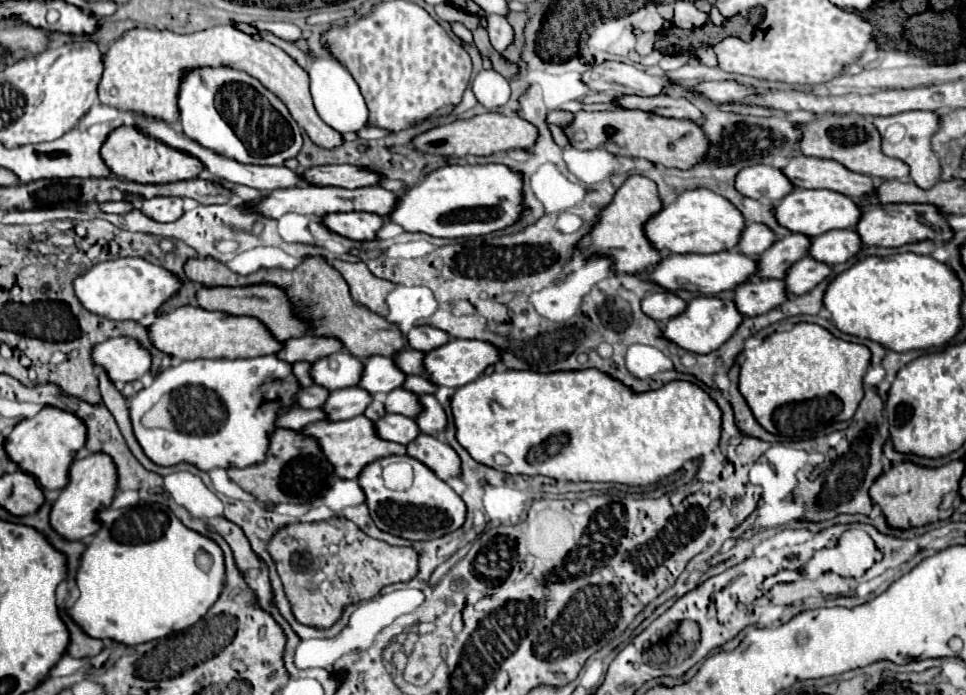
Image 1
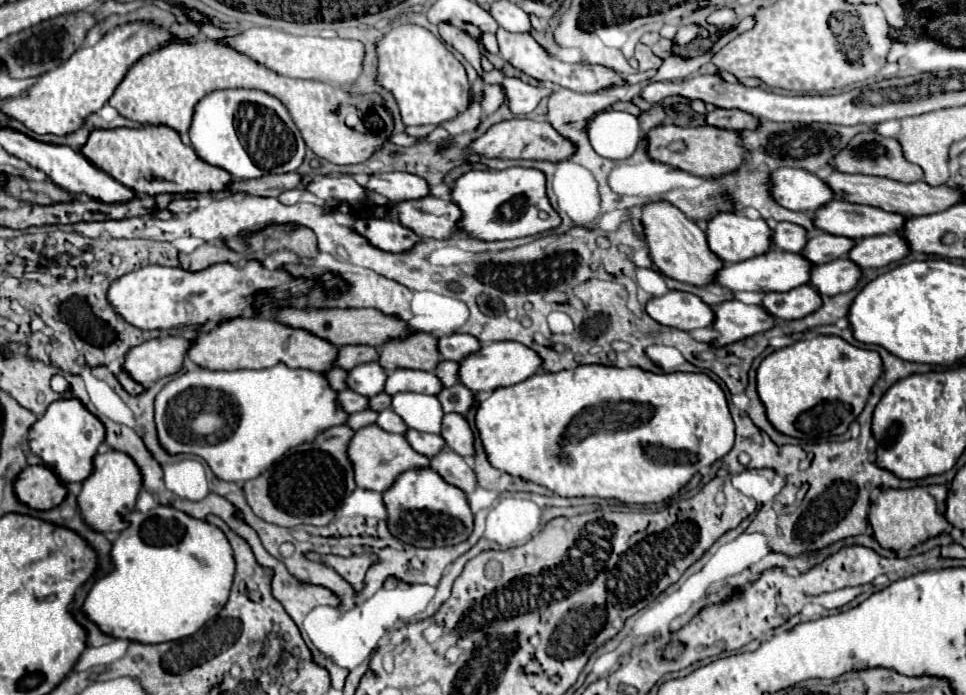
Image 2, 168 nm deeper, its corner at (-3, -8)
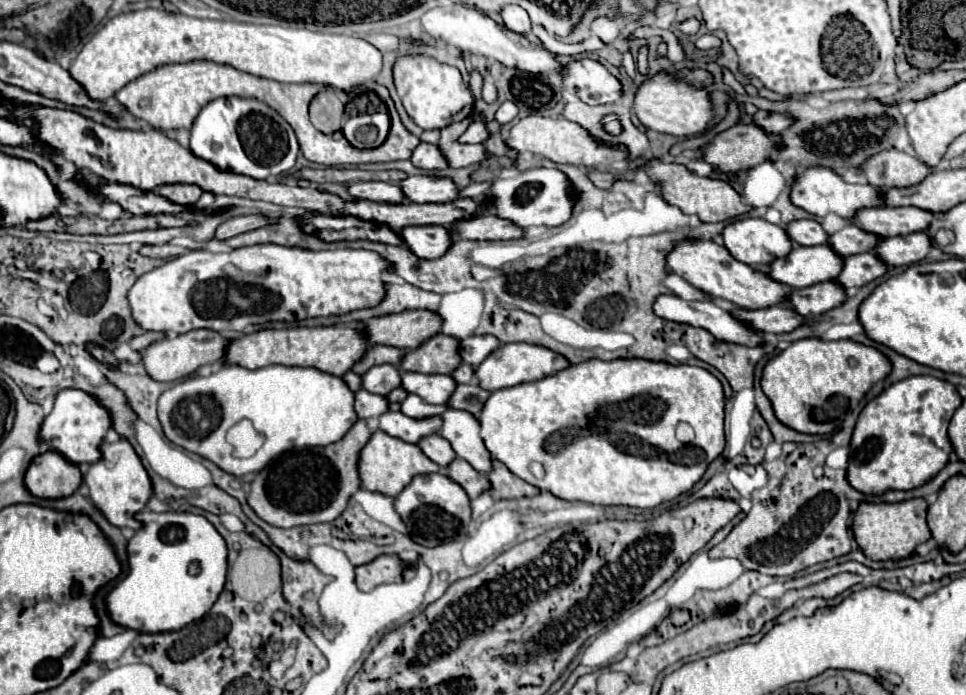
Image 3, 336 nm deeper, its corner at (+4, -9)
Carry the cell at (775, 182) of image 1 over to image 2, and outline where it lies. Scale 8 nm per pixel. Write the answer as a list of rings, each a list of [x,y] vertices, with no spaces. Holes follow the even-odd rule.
[[[780,167],[772,173],[774,199],[792,211],[812,213],[834,199],[834,191],[812,171]]]

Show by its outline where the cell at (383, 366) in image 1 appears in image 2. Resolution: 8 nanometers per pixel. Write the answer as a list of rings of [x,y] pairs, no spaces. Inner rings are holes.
[[[396,369],[388,373],[386,379],[386,393],[396,395],[400,391],[414,391],[414,393],[426,393],[426,395],[438,395],[444,389],[442,381],[436,373],[428,371],[408,371],[408,369]]]

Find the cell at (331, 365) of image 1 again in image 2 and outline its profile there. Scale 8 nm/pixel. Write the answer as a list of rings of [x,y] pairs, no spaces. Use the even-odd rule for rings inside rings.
[[[364,363],[348,371],[348,387],[360,395],[372,397],[384,391],[384,375],[388,375],[380,363]]]

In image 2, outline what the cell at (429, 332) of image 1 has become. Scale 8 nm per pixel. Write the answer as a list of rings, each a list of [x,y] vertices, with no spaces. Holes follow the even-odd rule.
[[[454,333],[450,337],[442,337],[438,341],[440,353],[444,359],[452,359],[452,361],[460,361],[464,359],[464,355],[472,355],[472,351],[478,351],[482,347],[482,343],[466,333]]]

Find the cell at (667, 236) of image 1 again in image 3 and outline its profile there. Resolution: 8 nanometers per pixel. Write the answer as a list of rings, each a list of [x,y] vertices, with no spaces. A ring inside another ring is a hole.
[[[763,218],[735,220],[725,226],[721,236],[725,248],[735,260],[755,268],[763,268],[769,260],[781,258],[793,248],[785,230]]]

